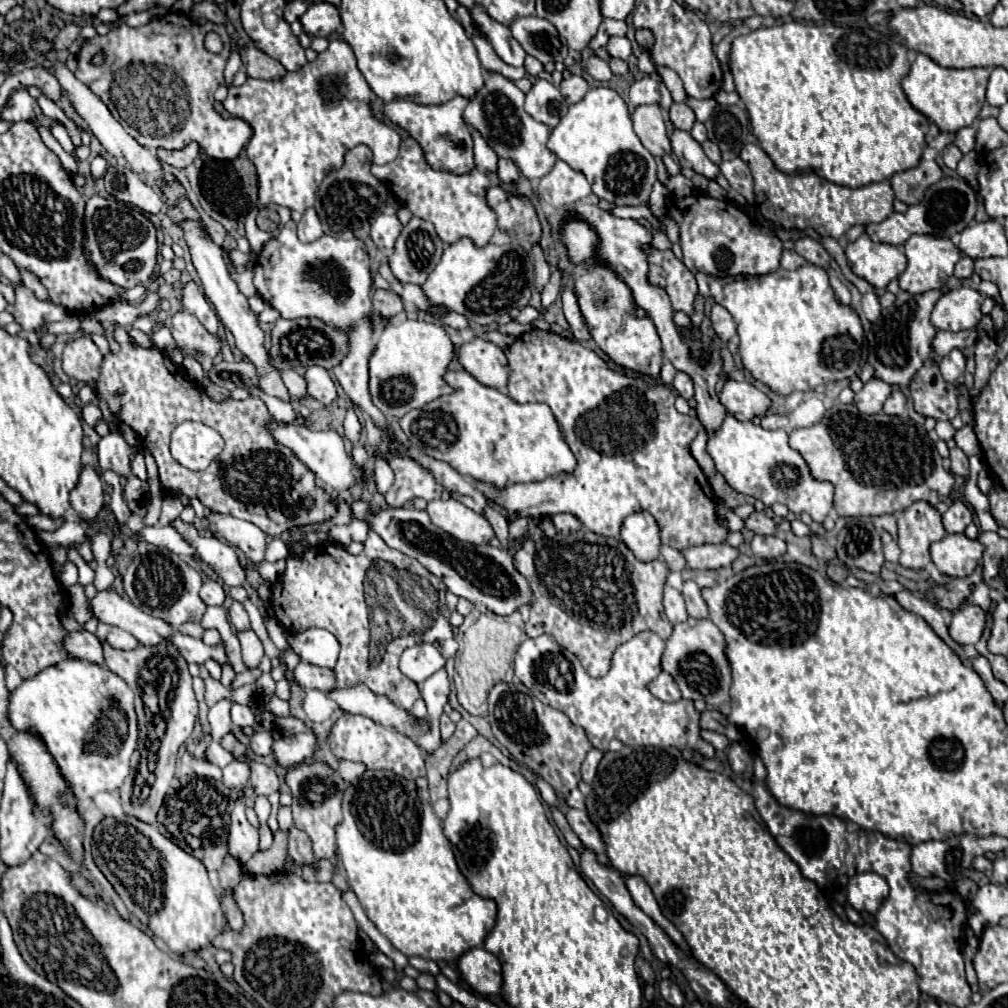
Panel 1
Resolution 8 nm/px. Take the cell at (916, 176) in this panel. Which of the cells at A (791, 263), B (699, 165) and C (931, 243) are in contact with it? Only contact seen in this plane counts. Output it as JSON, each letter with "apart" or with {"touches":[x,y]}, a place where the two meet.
{"A":"apart","B":"apart","C":"apart"}

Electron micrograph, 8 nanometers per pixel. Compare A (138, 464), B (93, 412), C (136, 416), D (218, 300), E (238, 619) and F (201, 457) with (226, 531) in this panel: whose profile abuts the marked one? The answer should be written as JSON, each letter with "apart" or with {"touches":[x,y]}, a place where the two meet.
{"A":"apart","B":"apart","C":{"touches":[238,518]},"D":"apart","E":"apart","F":"apart"}

